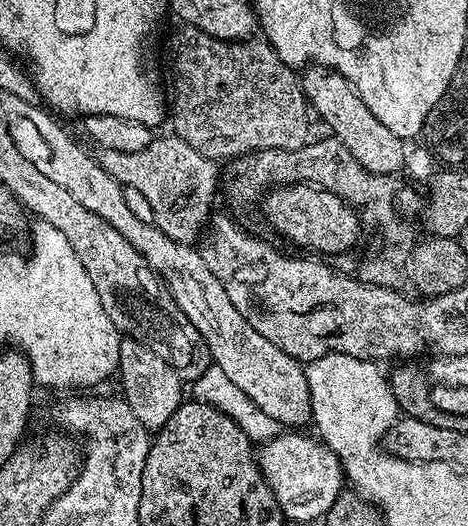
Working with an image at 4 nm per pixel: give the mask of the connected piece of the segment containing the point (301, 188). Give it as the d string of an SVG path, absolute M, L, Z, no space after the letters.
M295 184L275 189L269 198L270 202L264 203L262 210L266 213L271 228L276 233L283 234L288 241L303 246L306 249L303 251L339 256L353 250L359 241L359 211L349 202L343 202L337 194L322 190L318 186Z

